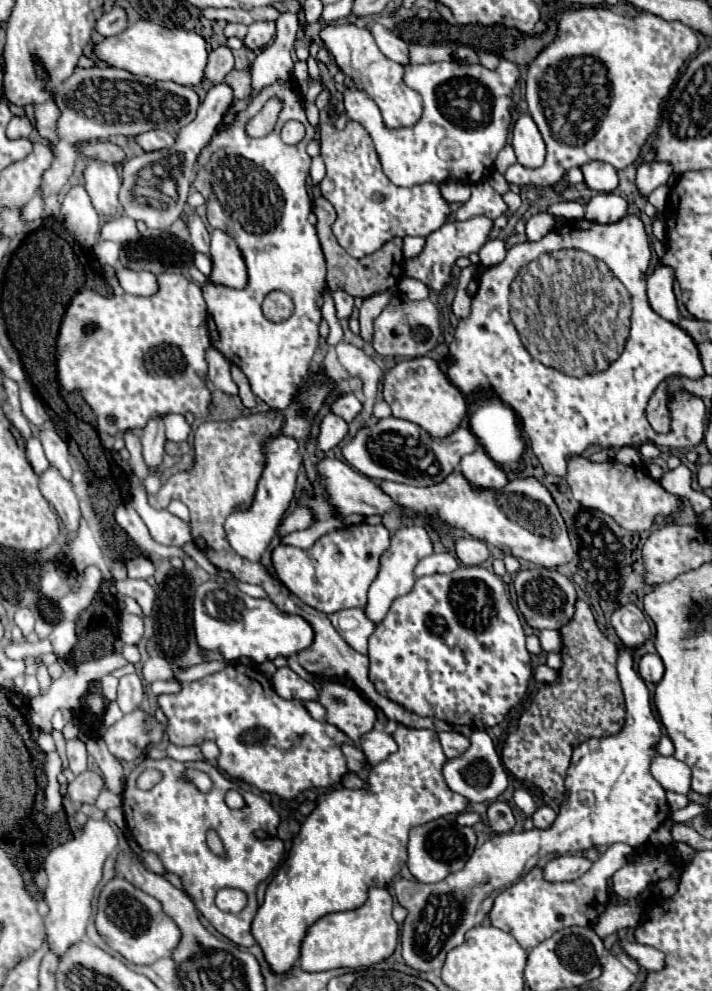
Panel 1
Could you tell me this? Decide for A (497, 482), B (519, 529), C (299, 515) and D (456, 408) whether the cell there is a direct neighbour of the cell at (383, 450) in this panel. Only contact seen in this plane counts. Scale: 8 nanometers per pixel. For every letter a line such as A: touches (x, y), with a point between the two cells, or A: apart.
A: touches (466, 455)
B: touches (418, 486)
C: apart
D: touches (424, 428)

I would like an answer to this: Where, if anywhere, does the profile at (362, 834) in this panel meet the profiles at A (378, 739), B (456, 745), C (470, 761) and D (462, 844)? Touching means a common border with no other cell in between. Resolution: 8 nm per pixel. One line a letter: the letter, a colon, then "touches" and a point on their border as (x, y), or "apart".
A: touches (393, 752)
B: touches (441, 747)
C: touches (448, 786)
D: touches (418, 825)

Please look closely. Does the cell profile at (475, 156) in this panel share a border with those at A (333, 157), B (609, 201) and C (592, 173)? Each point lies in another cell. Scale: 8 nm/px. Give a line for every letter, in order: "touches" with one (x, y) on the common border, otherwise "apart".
A: touches (381, 164)
B: apart
C: apart

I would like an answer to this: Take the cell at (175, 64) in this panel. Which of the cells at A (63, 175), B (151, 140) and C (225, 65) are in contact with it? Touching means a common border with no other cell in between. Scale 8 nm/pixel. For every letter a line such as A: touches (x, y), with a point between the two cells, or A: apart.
A: touches (149, 76)
B: apart
C: touches (205, 66)

